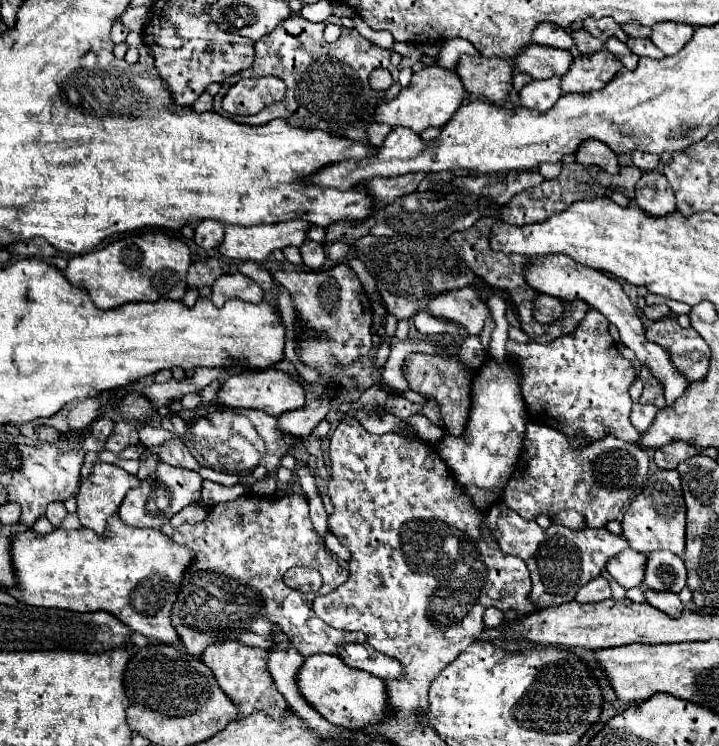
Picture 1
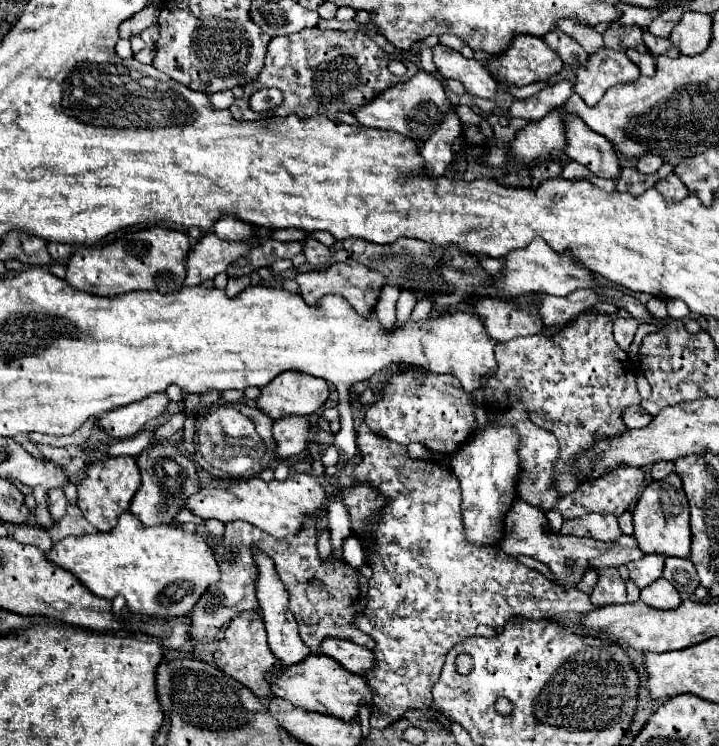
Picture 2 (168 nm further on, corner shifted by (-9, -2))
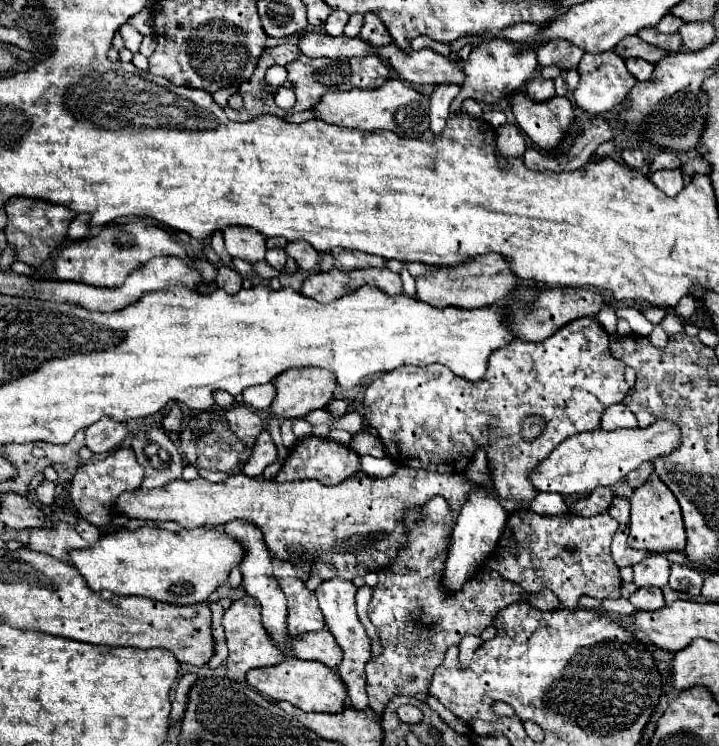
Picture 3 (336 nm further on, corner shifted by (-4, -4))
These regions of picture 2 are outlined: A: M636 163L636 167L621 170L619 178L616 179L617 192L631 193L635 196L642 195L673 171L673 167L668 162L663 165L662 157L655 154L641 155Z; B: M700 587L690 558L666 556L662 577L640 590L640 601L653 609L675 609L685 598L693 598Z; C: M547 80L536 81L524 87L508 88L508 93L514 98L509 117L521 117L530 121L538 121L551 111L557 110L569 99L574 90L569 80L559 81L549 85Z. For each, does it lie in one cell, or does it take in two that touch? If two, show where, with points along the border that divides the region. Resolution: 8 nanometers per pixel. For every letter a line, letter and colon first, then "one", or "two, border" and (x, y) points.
A: two, border (663, 165), (654, 173), (648, 174), (640, 172), (634, 167)
B: two, border (662, 577), (670, 582), (683, 597)
C: two, border (548, 84), (531, 96), (523, 99), (514, 98)

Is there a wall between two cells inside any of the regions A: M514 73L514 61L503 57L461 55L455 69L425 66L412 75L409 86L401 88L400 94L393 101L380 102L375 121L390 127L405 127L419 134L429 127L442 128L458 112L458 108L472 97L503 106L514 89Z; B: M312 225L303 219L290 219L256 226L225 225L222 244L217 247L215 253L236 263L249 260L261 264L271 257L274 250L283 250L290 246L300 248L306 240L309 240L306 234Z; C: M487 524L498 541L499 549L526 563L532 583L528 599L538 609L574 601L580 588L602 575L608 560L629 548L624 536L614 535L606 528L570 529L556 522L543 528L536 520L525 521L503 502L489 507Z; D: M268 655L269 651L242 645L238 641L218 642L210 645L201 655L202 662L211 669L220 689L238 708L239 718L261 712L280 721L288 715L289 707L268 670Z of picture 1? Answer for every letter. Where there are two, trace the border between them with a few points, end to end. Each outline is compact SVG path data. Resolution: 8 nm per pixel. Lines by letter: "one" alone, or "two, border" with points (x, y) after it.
A: two, border (455, 68), (463, 86), (472, 96)
B: one
C: one
D: one

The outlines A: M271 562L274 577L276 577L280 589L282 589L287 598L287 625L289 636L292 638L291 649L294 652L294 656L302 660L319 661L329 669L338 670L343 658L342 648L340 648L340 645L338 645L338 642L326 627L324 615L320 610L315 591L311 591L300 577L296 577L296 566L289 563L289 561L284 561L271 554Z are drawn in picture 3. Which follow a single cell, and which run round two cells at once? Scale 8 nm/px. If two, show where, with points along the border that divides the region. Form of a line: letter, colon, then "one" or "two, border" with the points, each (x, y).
A: two, border (325, 627), (320, 630), (303, 632), (292, 638)

